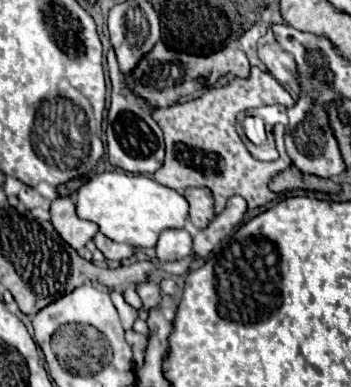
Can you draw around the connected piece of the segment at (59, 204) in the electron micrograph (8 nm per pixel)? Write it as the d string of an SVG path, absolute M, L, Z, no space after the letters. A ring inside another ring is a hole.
M56 198L50 208L52 214L52 226L54 230L74 248L80 250L86 246L88 240L98 232L98 226L94 222L80 220L74 210L72 198Z

